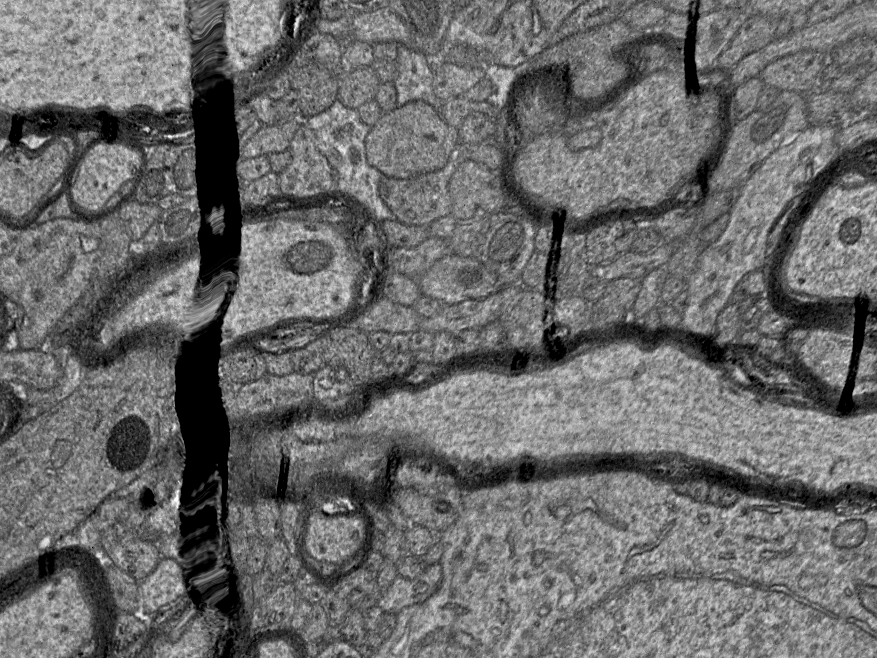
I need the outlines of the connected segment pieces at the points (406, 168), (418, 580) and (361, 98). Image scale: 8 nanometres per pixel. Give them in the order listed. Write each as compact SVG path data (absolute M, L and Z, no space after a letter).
M413 101L383 113L364 143L370 166L387 177L407 179L443 168L458 144L458 133L443 120L439 110L423 101Z
M440 563L427 565L414 579L397 576L385 592L381 592L378 606L383 612L398 614L406 607L422 603L438 590L442 580Z
M359 67L339 79L337 100L350 109L374 99L380 81L371 67Z

